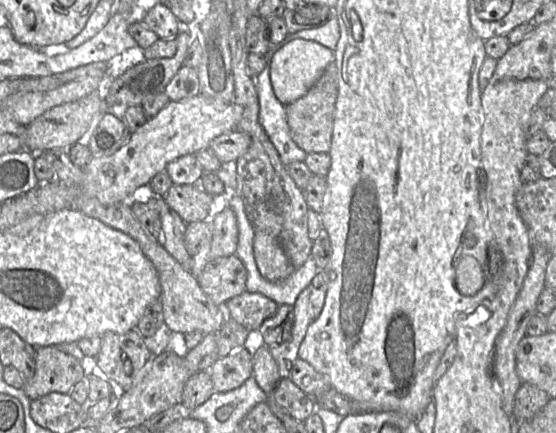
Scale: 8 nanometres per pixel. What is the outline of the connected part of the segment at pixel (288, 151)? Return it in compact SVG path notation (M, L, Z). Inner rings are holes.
M272 44L265 54L266 66L255 77L255 87L259 100L259 123L279 153L286 166L295 161L305 161L307 153L292 139L287 123L286 108L277 99L271 83L271 63L274 54L286 44Z

